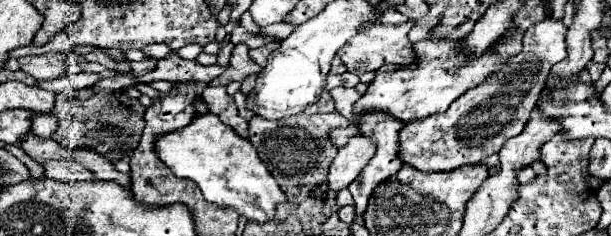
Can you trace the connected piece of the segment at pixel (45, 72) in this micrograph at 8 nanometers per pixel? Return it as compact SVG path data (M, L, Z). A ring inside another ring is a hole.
M45 53L35 57L21 57L19 67L27 75L41 81L41 79L55 79L61 73L65 73L65 61L67 53Z

